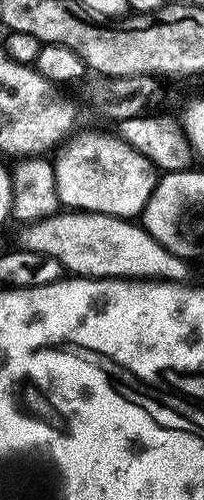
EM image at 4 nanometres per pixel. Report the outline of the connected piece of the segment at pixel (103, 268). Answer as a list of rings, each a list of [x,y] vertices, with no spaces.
[[[59,211],[39,221],[23,224],[17,248],[40,251],[61,263],[63,270],[79,277],[129,277],[185,282],[187,262],[156,243],[141,224],[103,213]]]

